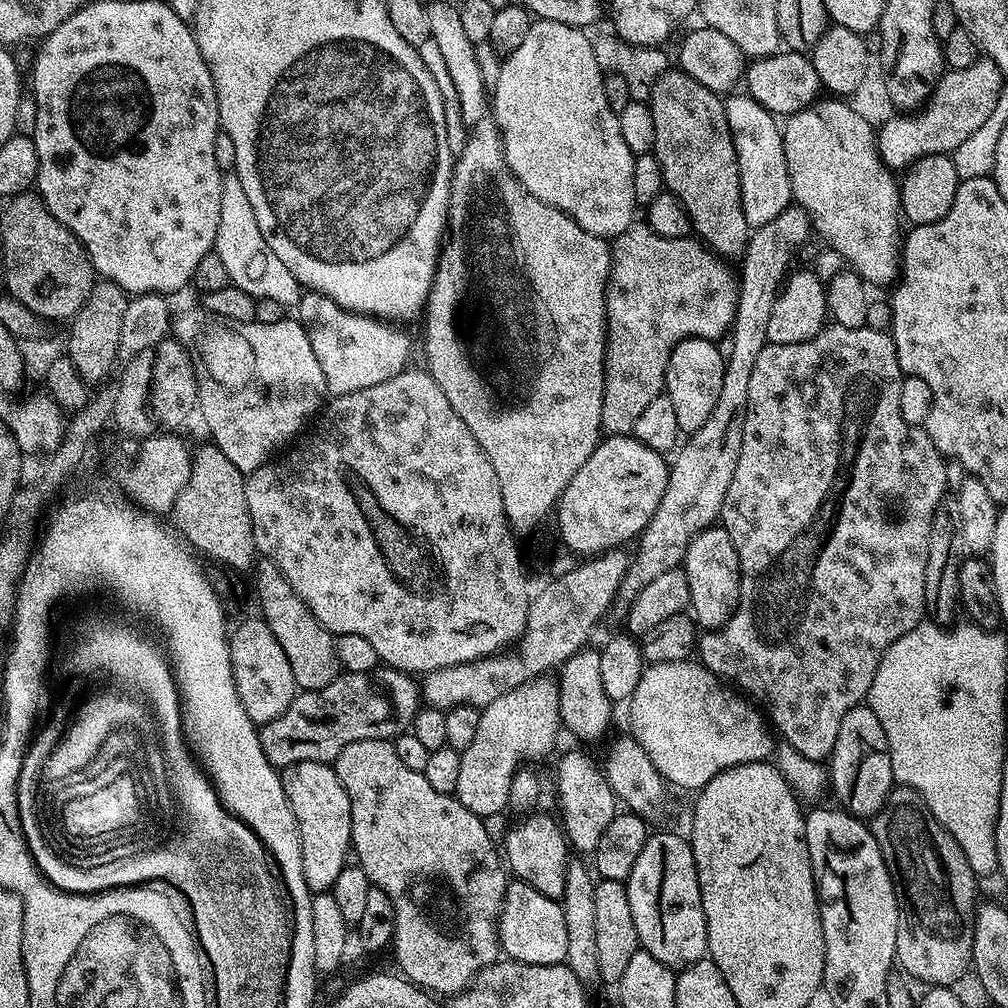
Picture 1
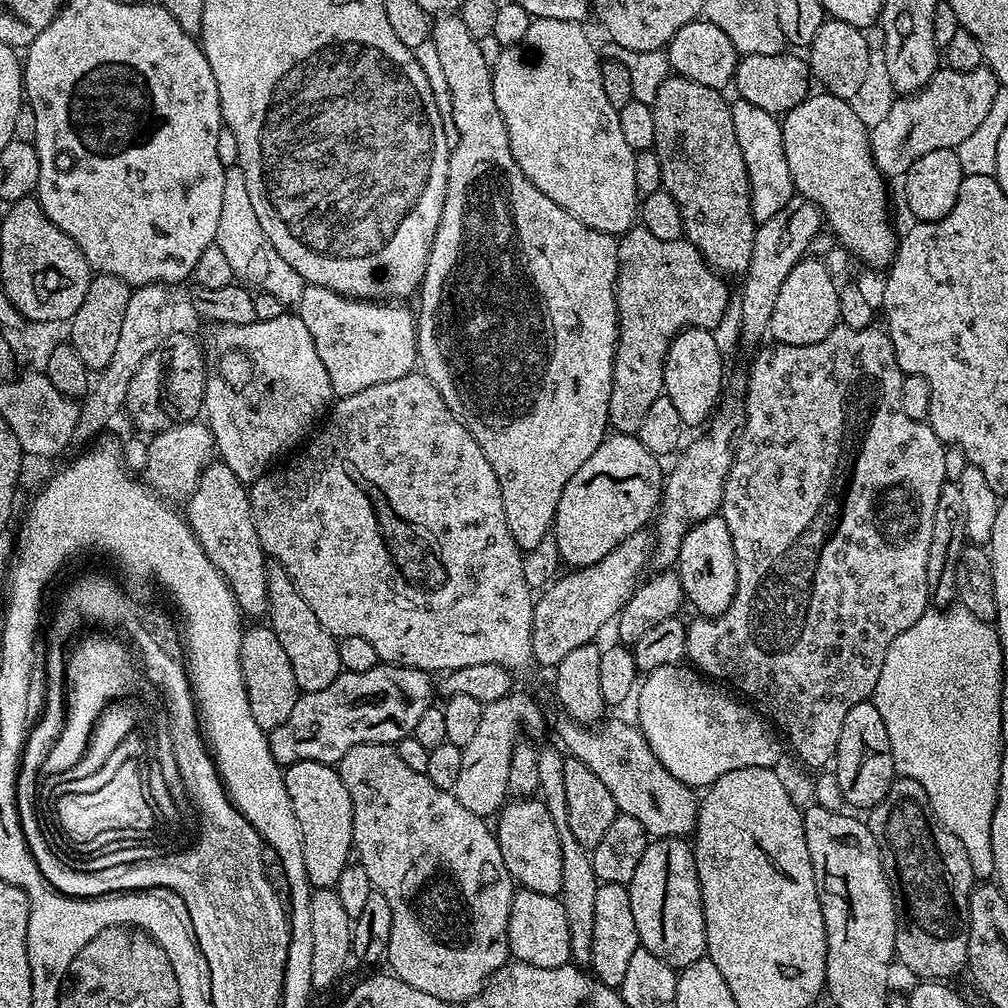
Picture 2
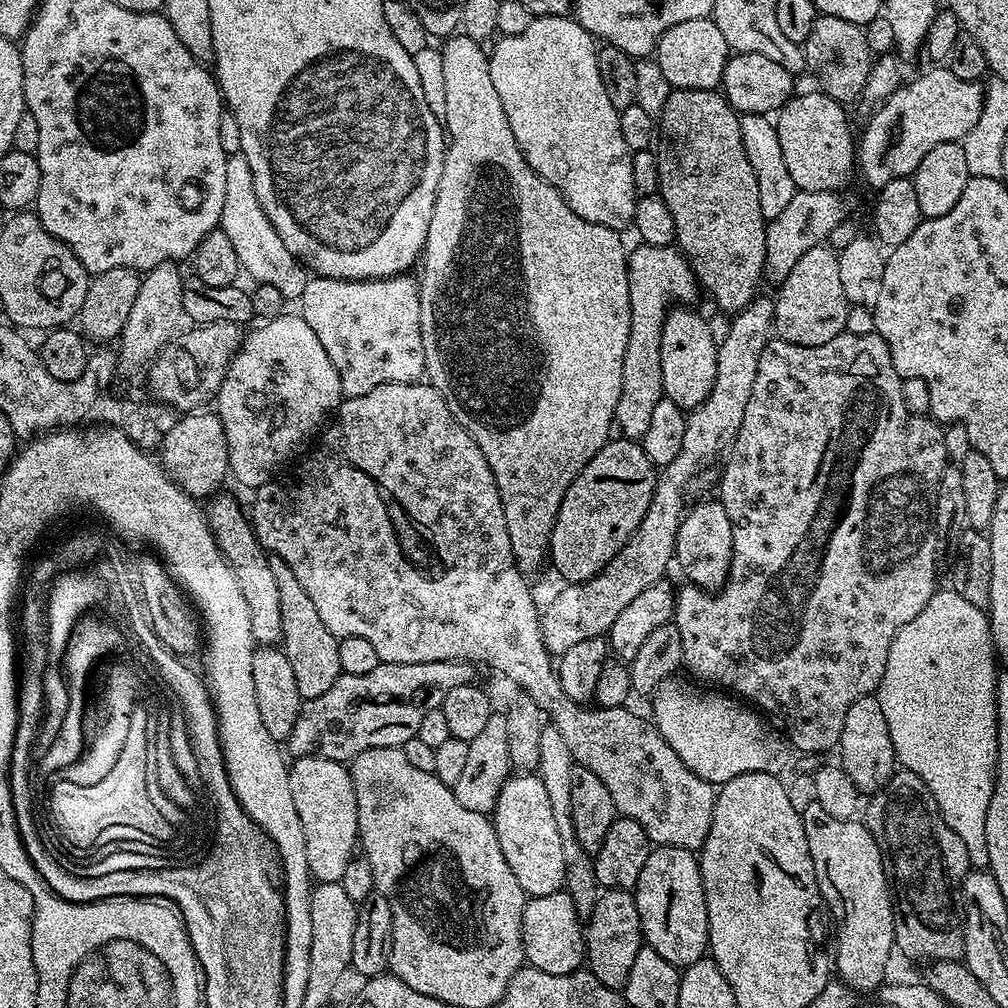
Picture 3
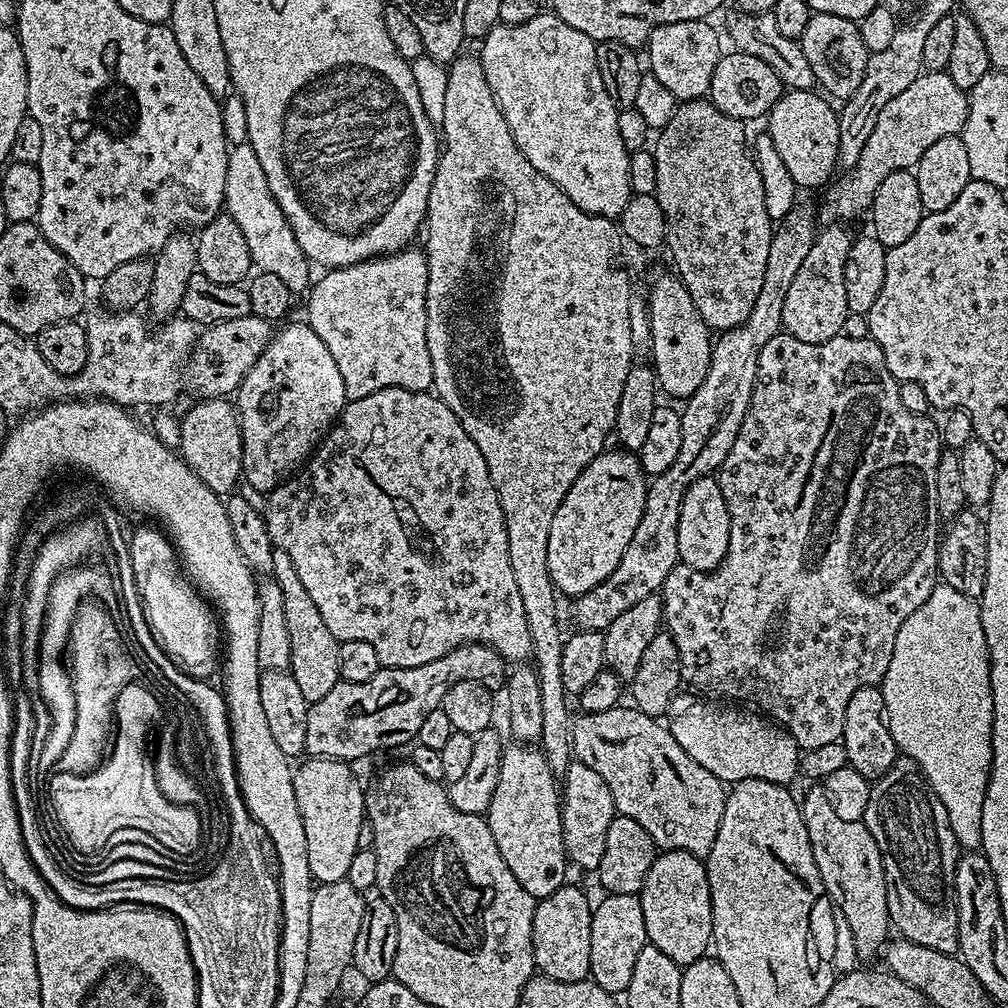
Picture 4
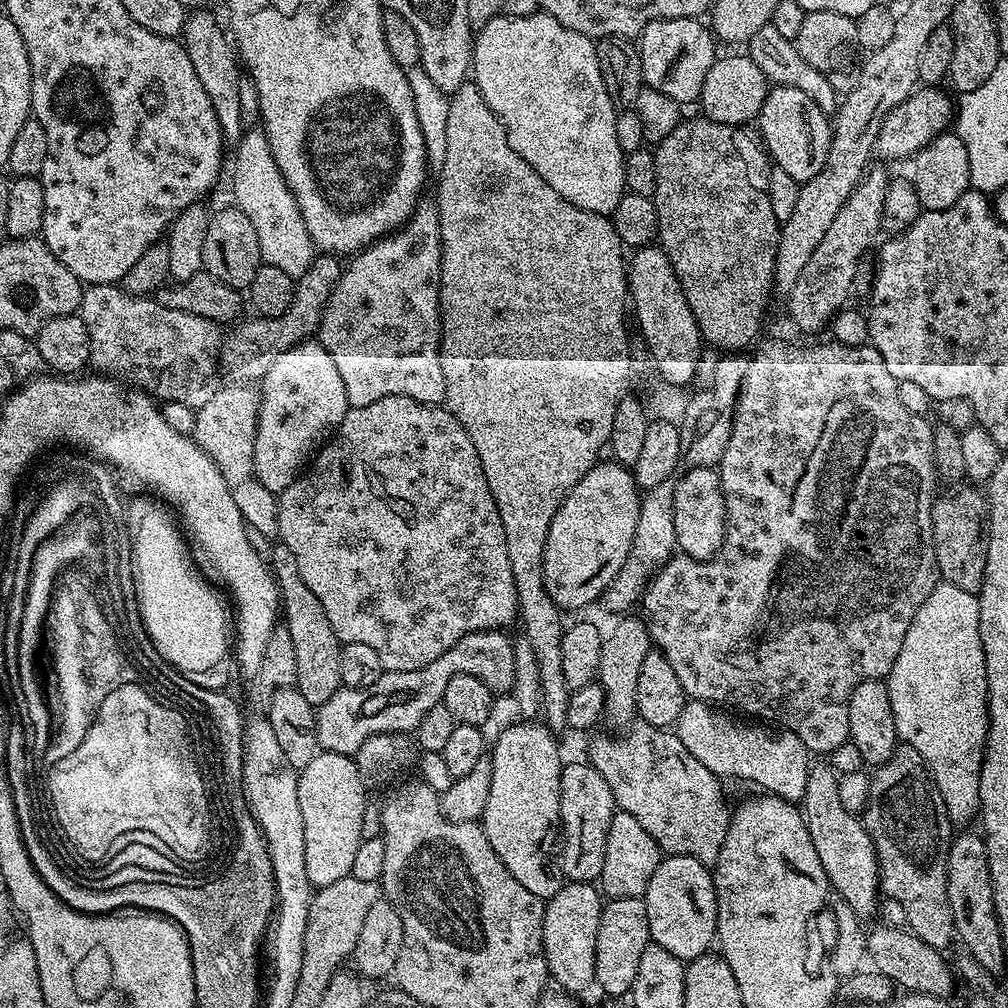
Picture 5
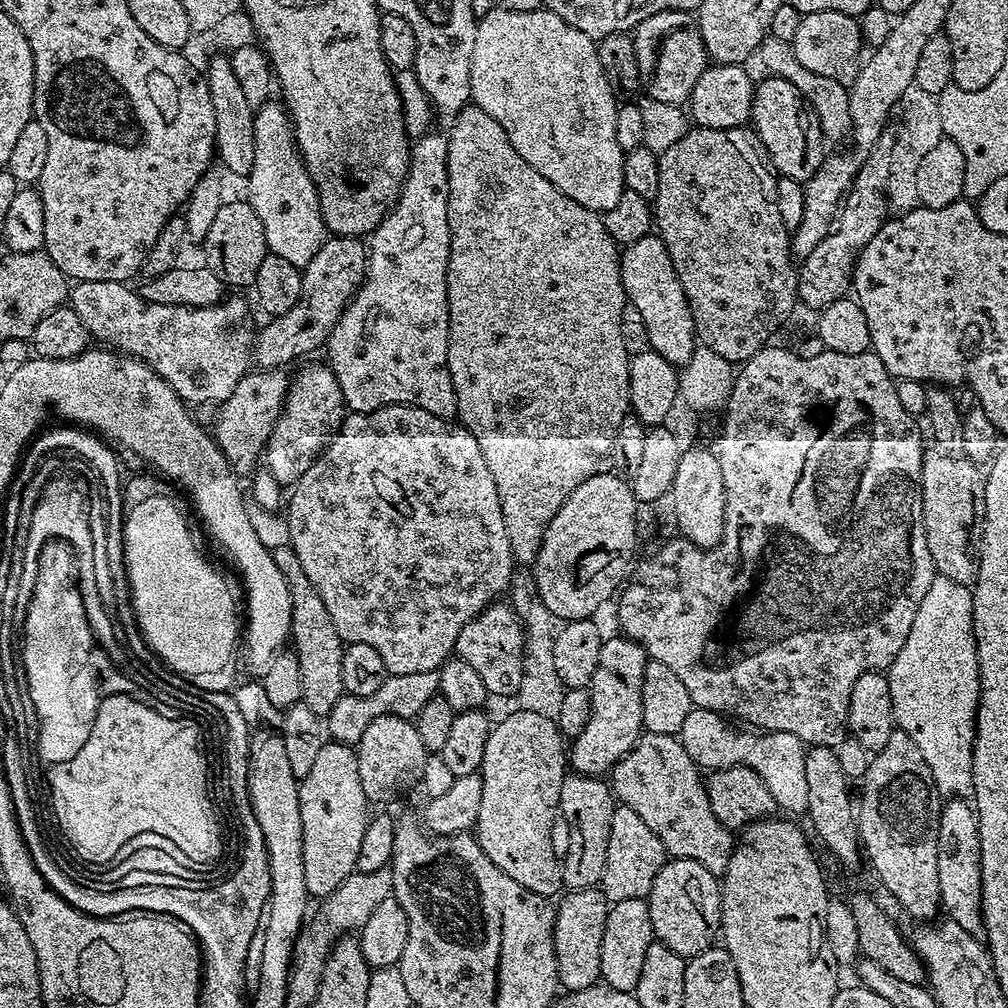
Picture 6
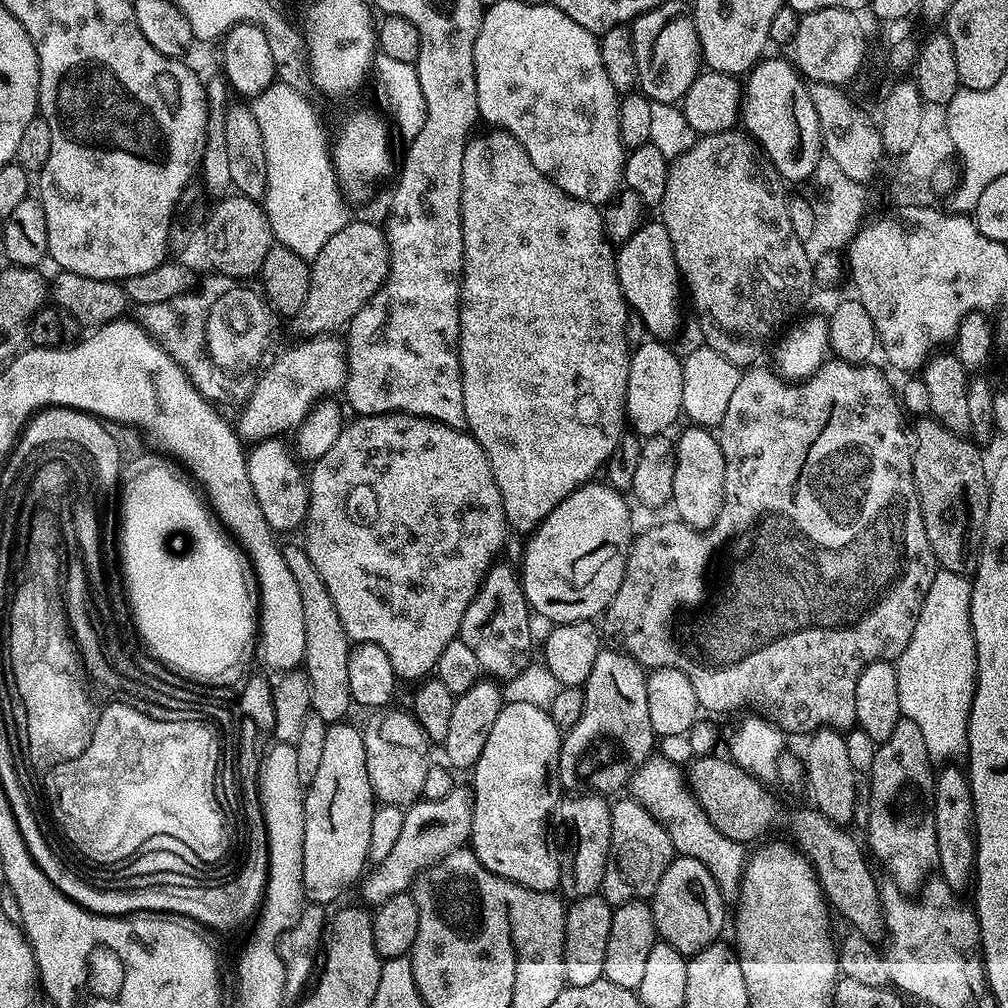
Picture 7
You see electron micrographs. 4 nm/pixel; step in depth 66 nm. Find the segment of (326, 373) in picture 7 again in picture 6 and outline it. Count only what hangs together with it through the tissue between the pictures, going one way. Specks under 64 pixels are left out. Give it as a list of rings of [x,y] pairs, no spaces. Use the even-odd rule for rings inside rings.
[[[280,370],[249,371],[248,375],[241,378],[238,382],[238,386],[229,400],[225,400],[219,405],[218,411],[220,413],[216,416],[214,439],[222,450],[224,457],[228,459],[228,467],[232,469],[233,473],[241,474],[240,472],[248,471],[248,473],[251,473],[257,467],[257,465],[255,466],[256,460],[258,464],[258,461],[264,455],[270,434],[278,422],[281,410],[284,409],[284,399],[288,393],[290,380],[289,377],[284,377],[282,373],[283,371]]]

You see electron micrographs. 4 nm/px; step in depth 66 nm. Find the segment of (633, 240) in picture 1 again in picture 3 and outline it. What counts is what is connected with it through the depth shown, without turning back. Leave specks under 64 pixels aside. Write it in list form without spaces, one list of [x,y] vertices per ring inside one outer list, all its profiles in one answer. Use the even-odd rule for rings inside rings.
[[[643,242],[637,243],[636,249],[628,252],[628,285],[630,286],[630,338],[626,346],[626,358],[622,366],[622,394],[618,398],[616,407],[615,427],[620,428],[621,437],[639,441],[646,434],[650,426],[650,418],[654,414],[654,406],[664,396],[662,386],[662,326],[664,320],[673,305],[695,305],[696,295],[701,295],[702,289],[696,280],[696,275],[687,256],[680,251],[679,247],[650,246]]]

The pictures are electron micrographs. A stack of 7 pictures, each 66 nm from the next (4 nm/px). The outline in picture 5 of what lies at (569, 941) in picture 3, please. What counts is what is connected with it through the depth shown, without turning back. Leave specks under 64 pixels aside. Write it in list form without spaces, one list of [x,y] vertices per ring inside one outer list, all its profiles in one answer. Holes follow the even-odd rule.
[[[577,880],[566,882],[558,894],[547,897],[542,918],[542,946],[548,975],[569,994],[584,992],[595,985],[598,922],[604,906],[602,893],[595,883],[583,884]]]

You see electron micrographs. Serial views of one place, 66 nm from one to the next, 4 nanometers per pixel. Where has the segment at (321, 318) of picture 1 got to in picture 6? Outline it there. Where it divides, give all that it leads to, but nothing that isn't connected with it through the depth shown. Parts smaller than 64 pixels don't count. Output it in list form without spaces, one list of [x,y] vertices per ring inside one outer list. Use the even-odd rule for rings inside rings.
[[[432,130],[411,145],[408,177],[400,189],[400,197],[392,211],[370,234],[364,282],[328,335],[326,360],[338,378],[349,413],[373,412],[387,404],[414,404],[422,410],[430,410],[435,416],[456,416],[454,382],[448,369],[449,202],[448,137],[439,136],[436,130]]]

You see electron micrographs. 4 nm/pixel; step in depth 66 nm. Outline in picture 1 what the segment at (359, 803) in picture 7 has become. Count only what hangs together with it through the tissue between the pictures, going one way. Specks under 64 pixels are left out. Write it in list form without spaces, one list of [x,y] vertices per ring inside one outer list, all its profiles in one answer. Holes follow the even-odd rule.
[[[294,762],[280,772],[280,781],[290,802],[290,810],[298,822],[302,842],[302,874],[306,878],[306,886],[314,894],[329,891],[334,882],[338,882],[338,874],[342,874],[350,860],[350,798],[332,764]]]

